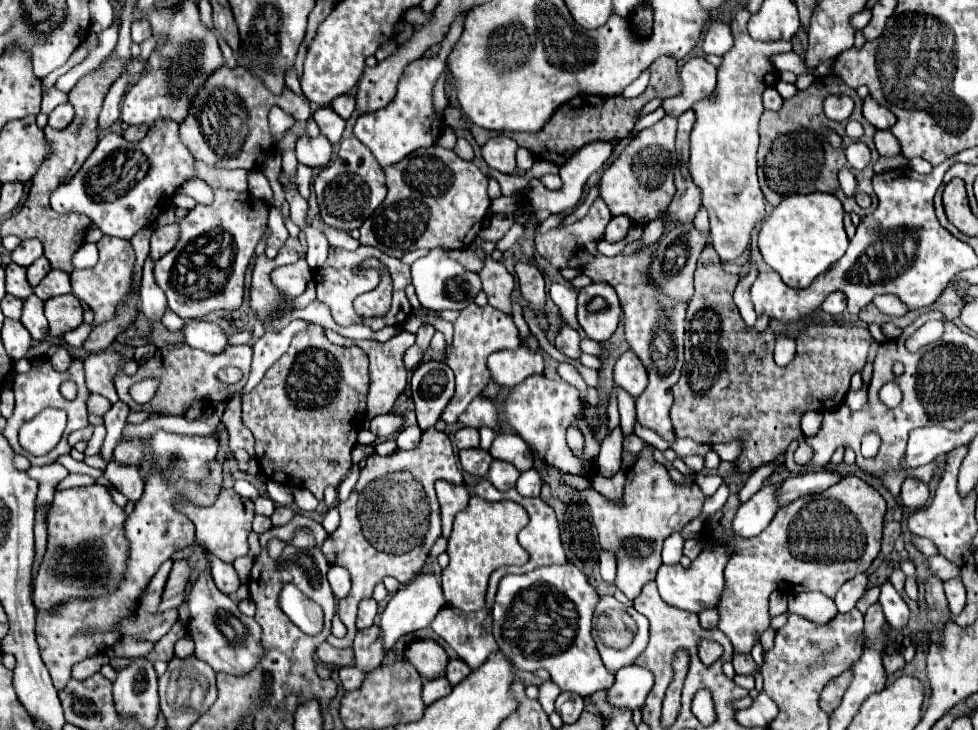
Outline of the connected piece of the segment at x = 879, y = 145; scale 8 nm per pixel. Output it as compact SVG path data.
M876 131L874 145L882 157L894 157L900 153L900 145L896 143L896 137L892 137L890 131Z

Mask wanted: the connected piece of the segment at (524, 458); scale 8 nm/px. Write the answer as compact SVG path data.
M510 433L496 435L496 439L494 439L492 447L490 447L490 455L494 459L512 463L518 471L528 471L534 465L532 449L522 441L522 437L510 435Z

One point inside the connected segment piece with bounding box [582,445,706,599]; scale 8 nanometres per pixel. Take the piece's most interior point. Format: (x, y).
(652, 507)

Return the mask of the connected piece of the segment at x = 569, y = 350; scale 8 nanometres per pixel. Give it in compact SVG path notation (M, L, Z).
M562 321L560 327L562 329L560 329L560 333L556 337L556 343L554 343L556 349L560 353L564 353L566 357L570 357L570 359L580 359L582 351L580 351L580 337L578 337L578 333L574 329L570 329L564 321Z

